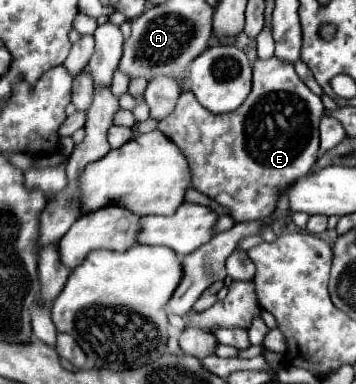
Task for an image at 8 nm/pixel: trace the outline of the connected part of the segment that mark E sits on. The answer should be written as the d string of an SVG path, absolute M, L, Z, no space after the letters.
M276 57L272 59L256 59L254 63L254 85L252 85L252 91L250 95L246 97L246 101L232 113L220 113L220 115L214 115L214 113L208 113L198 101L196 97L192 95L192 91L184 91L174 107L174 111L164 117L160 123L158 123L158 129L170 139L176 143L176 147L180 147L180 151L184 153L184 157L188 159L190 163L190 173L192 173L192 187L204 195L208 195L210 199L214 199L216 203L220 203L222 207L226 207L230 211L230 217L236 221L236 223L242 223L242 221L248 221L248 219L264 219L268 215L272 215L272 211L276 209L276 199L278 199L278 193L282 191L282 187L288 187L292 181L296 181L298 177L304 177L306 173L312 171L314 163L318 161L318 143L320 143L320 137L318 137L318 123L324 115L324 105L322 105L322 99L318 95L314 95L302 81L300 77L296 75L294 67L290 63L284 63Z

